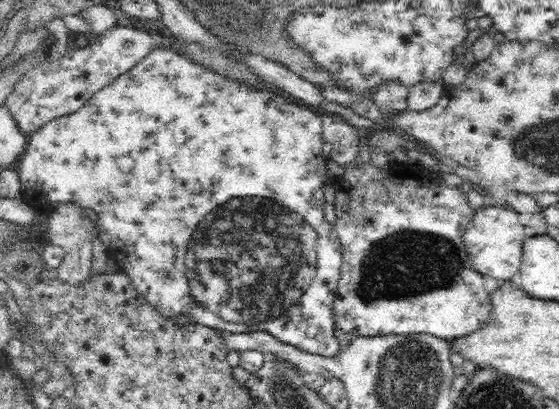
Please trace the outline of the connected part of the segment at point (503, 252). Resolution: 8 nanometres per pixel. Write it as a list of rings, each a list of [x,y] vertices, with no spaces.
[[[483,207],[475,211],[468,223],[463,241],[467,246],[473,267],[482,275],[489,275],[500,283],[511,281],[521,269],[521,257],[526,241],[524,225],[519,221],[519,214],[512,209]]]

